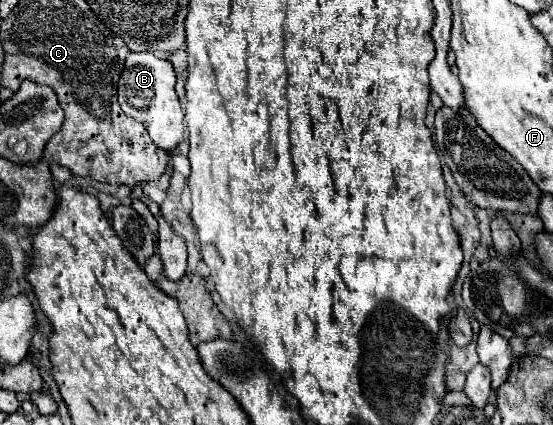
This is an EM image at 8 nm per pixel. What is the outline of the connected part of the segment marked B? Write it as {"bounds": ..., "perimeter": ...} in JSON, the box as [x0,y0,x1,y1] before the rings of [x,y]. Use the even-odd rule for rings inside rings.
{"bounds":[118,52,184,150],"perimeter":[[[130,52],[118,80],[118,102],[122,112],[142,122],[150,138],[164,150],[172,150],[184,140],[184,112],[174,92],[174,84],[176,72],[172,64],[150,52]]]}

